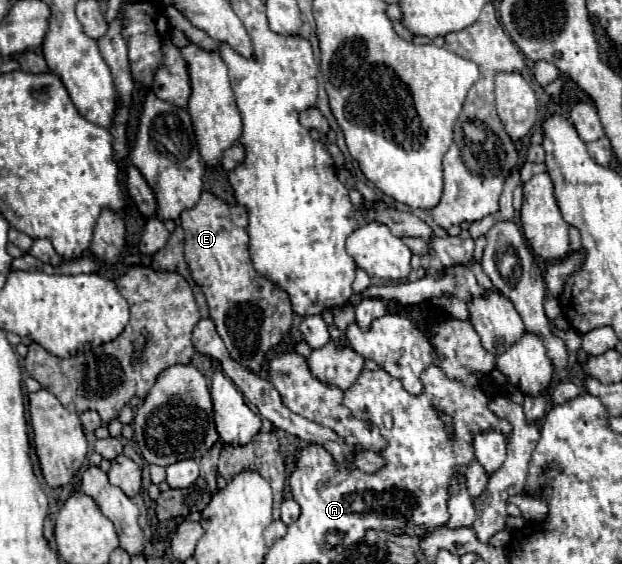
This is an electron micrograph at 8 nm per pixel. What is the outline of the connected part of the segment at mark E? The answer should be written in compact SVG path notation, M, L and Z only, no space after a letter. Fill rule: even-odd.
M204 191L196 207L180 215L186 233L186 263L192 279L204 291L210 307L210 317L216 323L218 335L226 343L230 355L246 369L264 375L266 353L278 345L282 335L292 325L292 303L286 291L282 291L270 279L258 275L248 255L248 213L240 205L230 205L218 199L214 193Z

